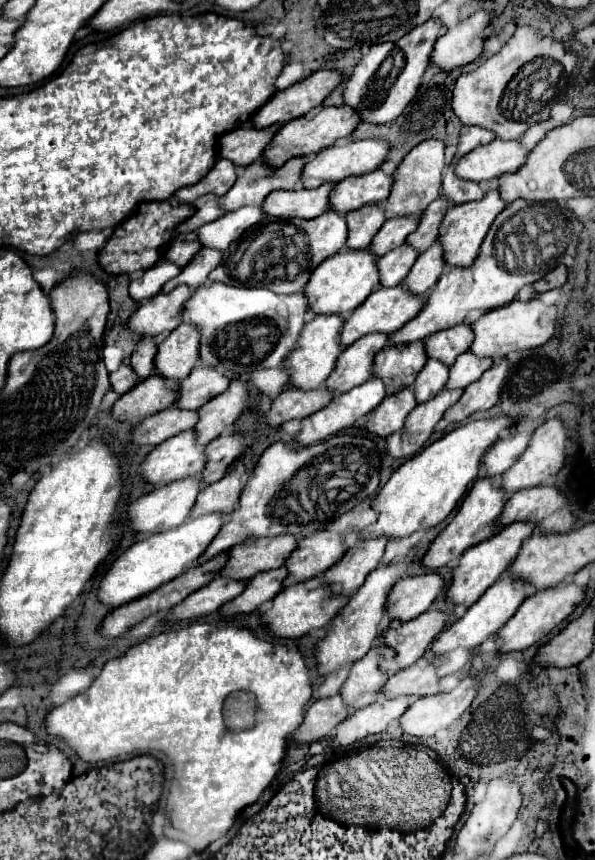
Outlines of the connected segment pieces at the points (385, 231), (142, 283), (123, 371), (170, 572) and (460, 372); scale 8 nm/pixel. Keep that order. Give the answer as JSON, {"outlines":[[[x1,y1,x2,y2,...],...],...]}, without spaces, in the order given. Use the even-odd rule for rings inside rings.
{"outlines":[[[397,217,397,219,387,219,383,227,377,231,375,239,369,245,369,251,377,257,383,257,383,253,393,251,395,247,405,243,405,237,415,231,419,223,419,217,407,219,407,217]],[[161,261,159,265,153,265,139,279,131,281,131,285,129,285,131,299,133,301,145,301,145,299,155,297,169,279,179,275,179,271,181,269,177,265,171,265,169,261]],[[121,365,115,373,109,373,109,381,111,381,111,389,115,393,123,395,137,383,137,377,135,377,133,369,129,369,129,365]],[[211,513,211,515,203,515,199,519,187,521,187,523,179,525,177,529,155,533,143,541,133,543,123,555,119,555,111,563,109,571,103,575,103,579,99,583,99,591,97,591,99,603,115,609,115,607,125,605,127,601,135,601,135,599,155,591,159,585,179,577,183,571,193,567,197,557,207,549,207,545,213,541,213,537,219,533,219,529,221,529,221,517,217,513]],[[463,353,457,357,453,367,449,369,449,379,445,383,445,389,463,389,477,381,489,367,493,365,493,359,479,359,471,353]]]}

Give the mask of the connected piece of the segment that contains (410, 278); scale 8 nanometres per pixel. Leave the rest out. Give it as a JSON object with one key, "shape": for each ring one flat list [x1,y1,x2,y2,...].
{"shape":[[433,243,425,253,421,253,407,273,407,277,401,281,401,287,415,295,425,295,429,289,435,287,441,273,445,271,443,261,443,249,439,243]]}

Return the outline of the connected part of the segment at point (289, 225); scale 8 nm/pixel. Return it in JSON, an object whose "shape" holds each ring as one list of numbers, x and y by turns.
{"shape":[[327,211,315,219,275,219,267,217,251,227,237,247,229,249,215,271,209,273,209,279,225,285,249,285,265,287,275,293,297,293,309,281,313,269,325,259,333,257,345,247,347,225,339,213]]}

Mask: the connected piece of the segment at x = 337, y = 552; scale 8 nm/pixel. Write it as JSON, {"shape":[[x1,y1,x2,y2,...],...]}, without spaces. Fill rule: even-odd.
{"shape":[[329,531,315,533,299,541,295,553,285,561,287,577,283,585,301,583,325,573,331,565,335,565,343,555,343,539,331,537]]}

